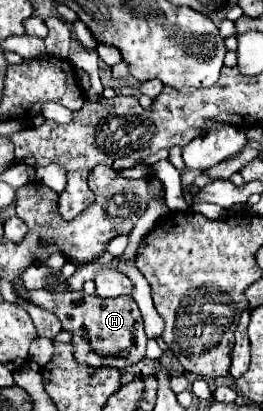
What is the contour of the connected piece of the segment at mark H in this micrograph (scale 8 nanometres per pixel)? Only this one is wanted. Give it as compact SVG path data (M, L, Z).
M20 288L18 296L28 300L44 310L50 310L58 316L64 330L70 330L74 342L88 342L88 346L74 346L76 360L88 366L114 366L126 368L144 358L146 352L146 334L142 326L140 310L132 296L118 296L118 298L100 298L88 296L84 292L66 292L66 294L52 294L48 290L26 290Z

